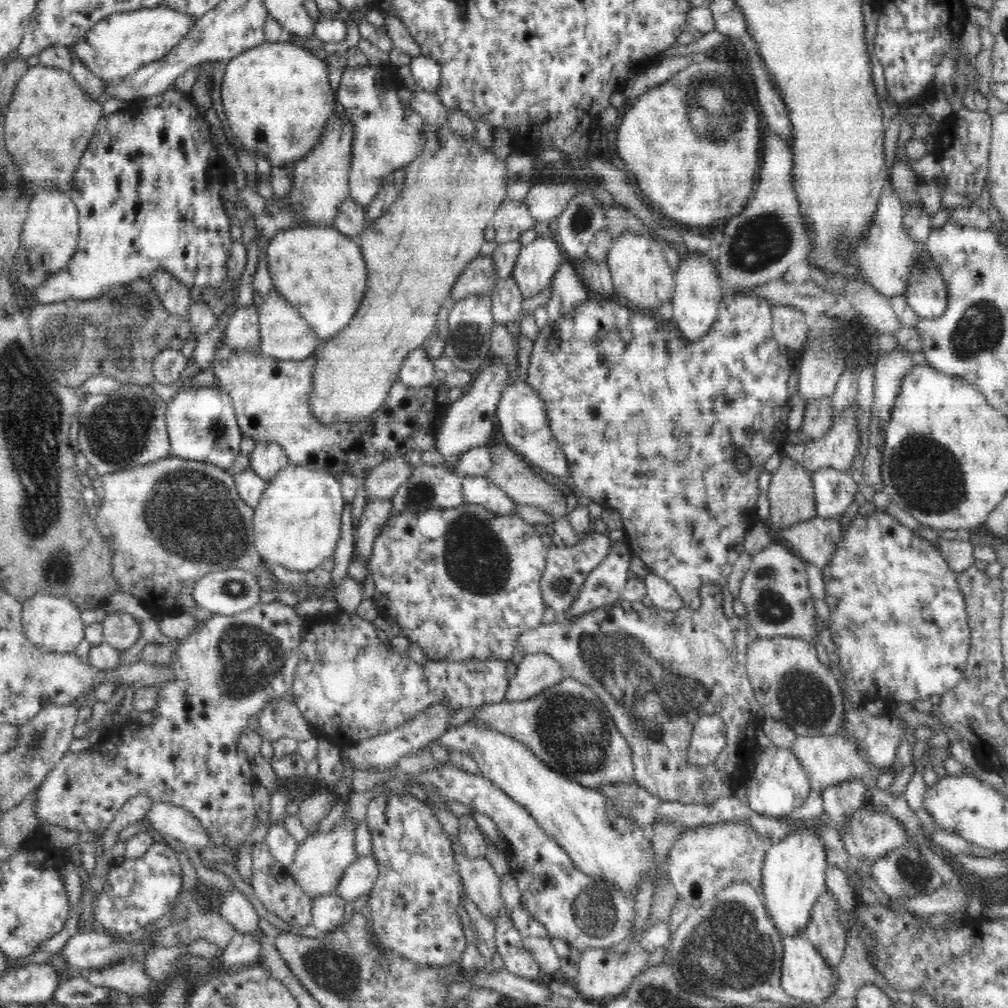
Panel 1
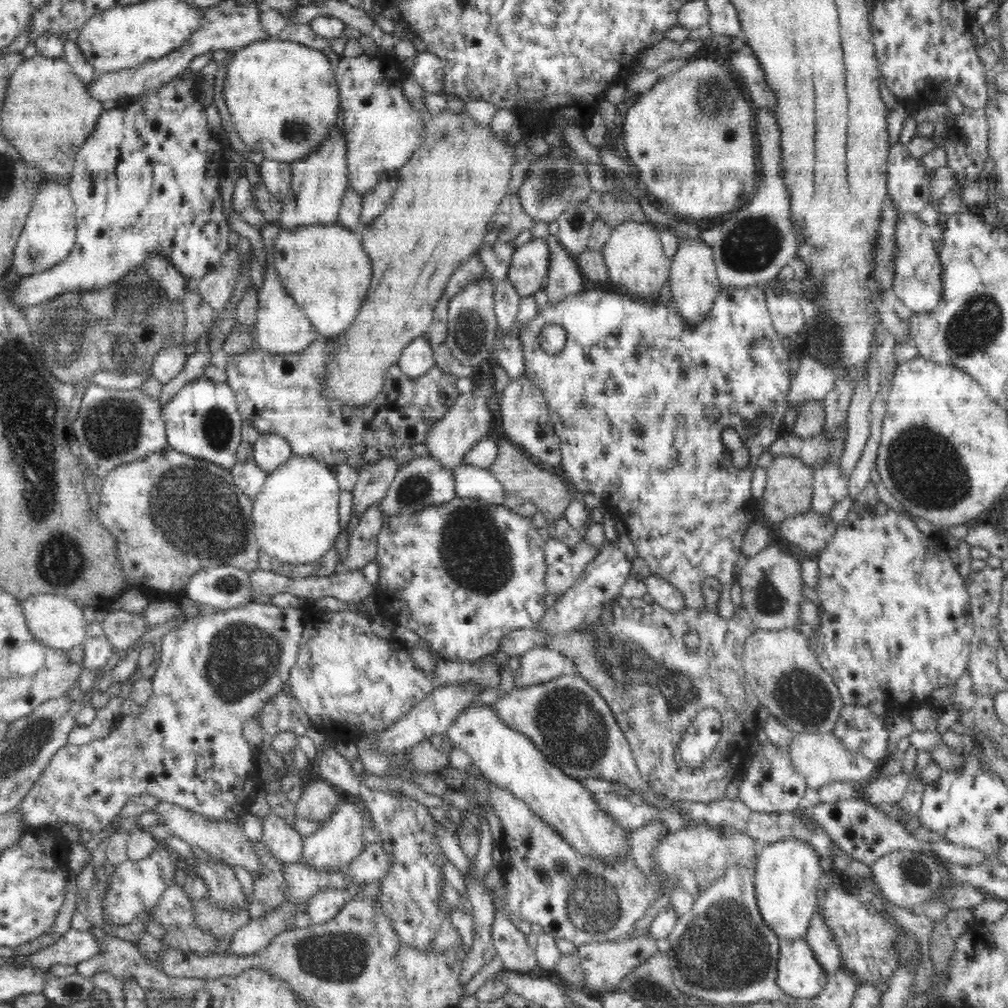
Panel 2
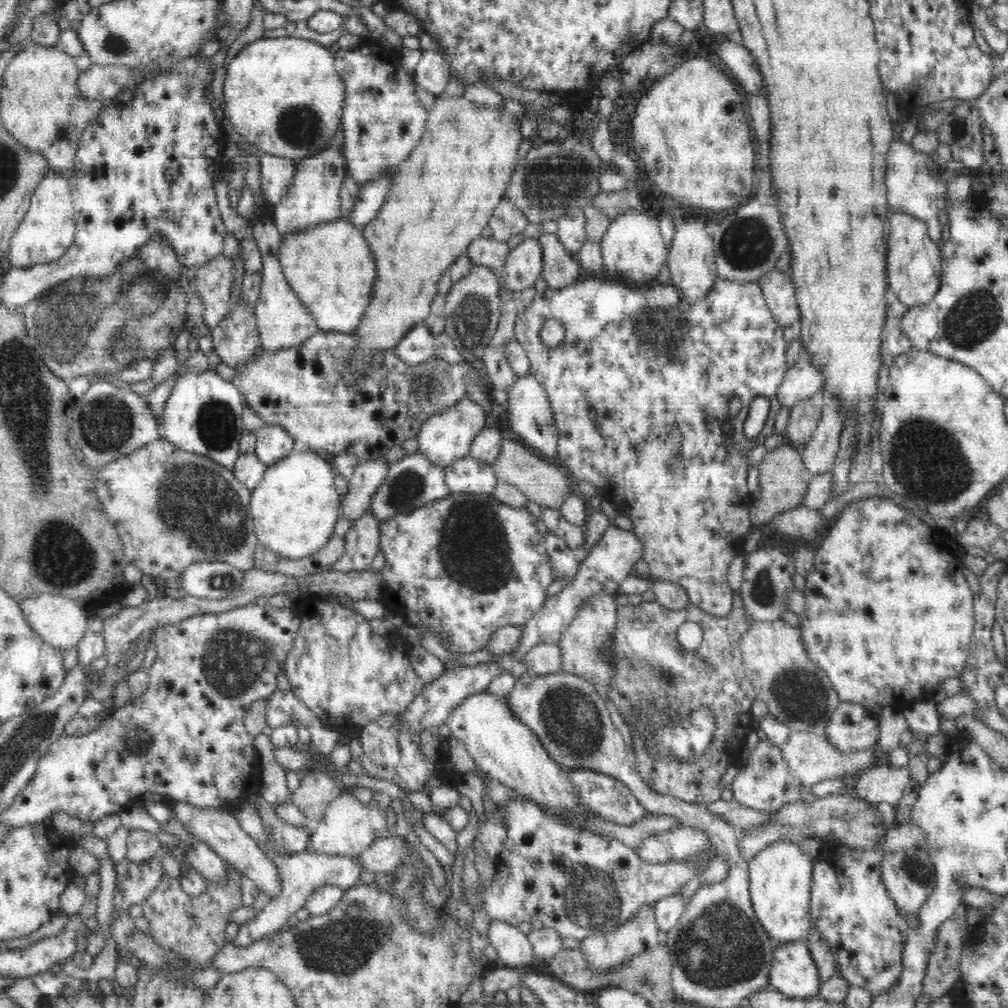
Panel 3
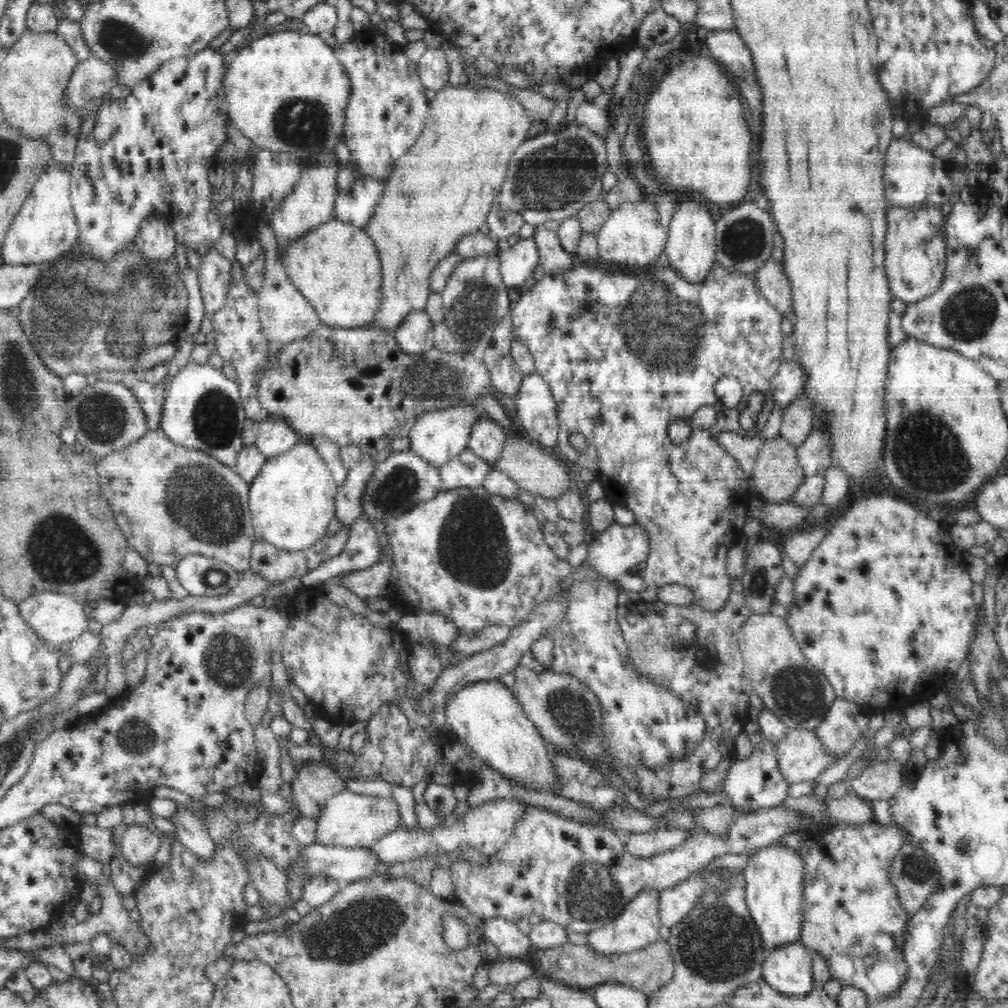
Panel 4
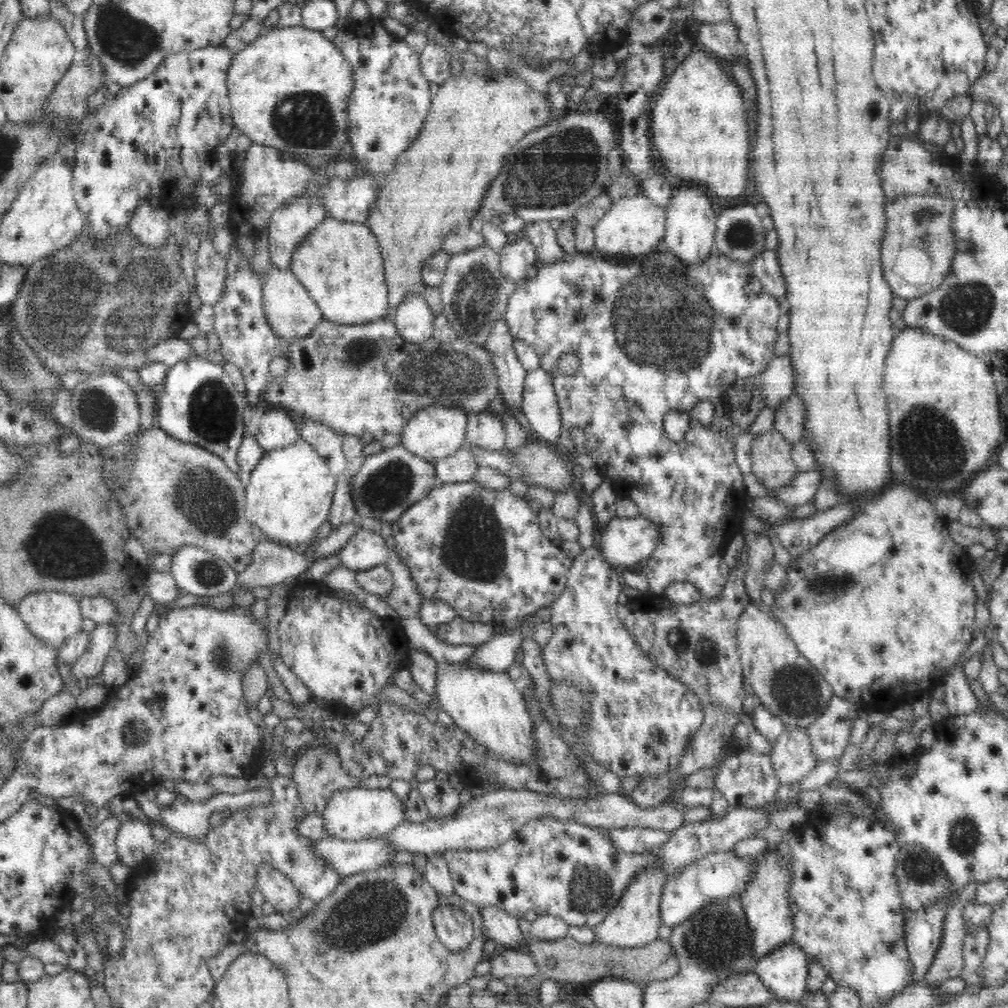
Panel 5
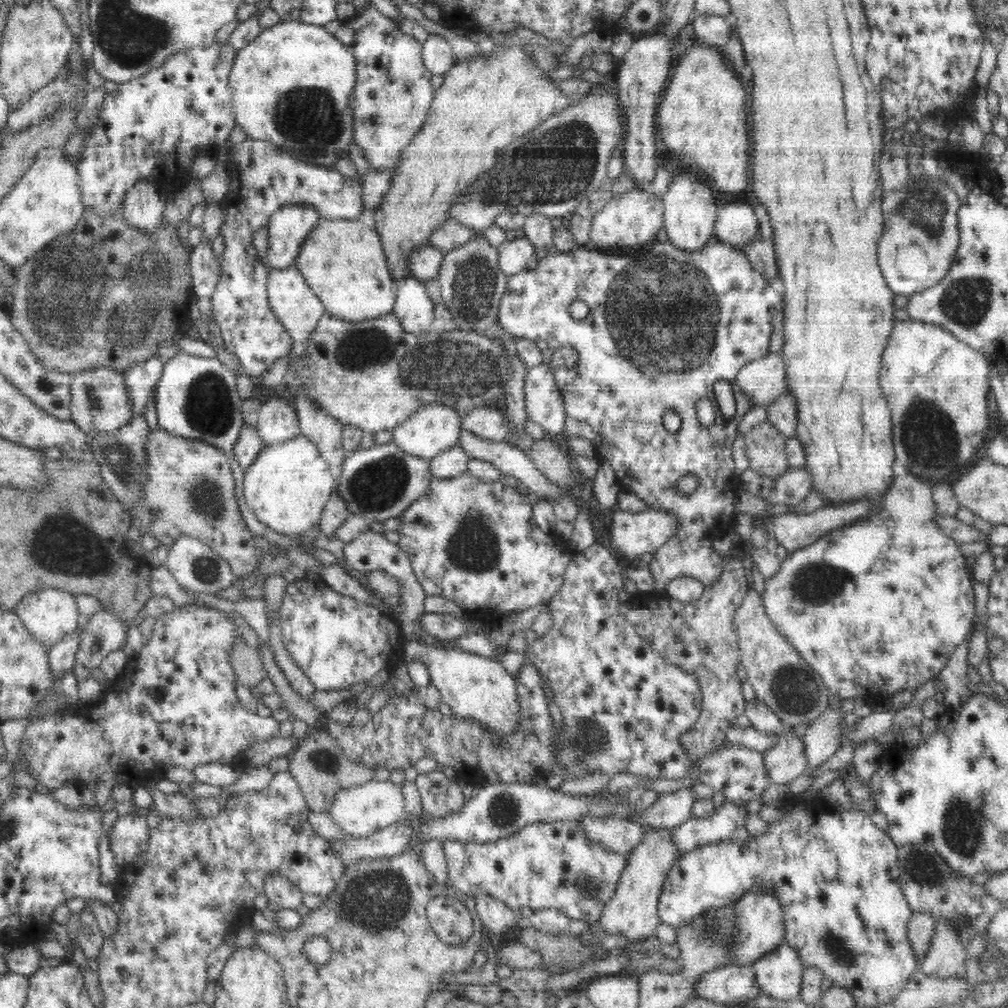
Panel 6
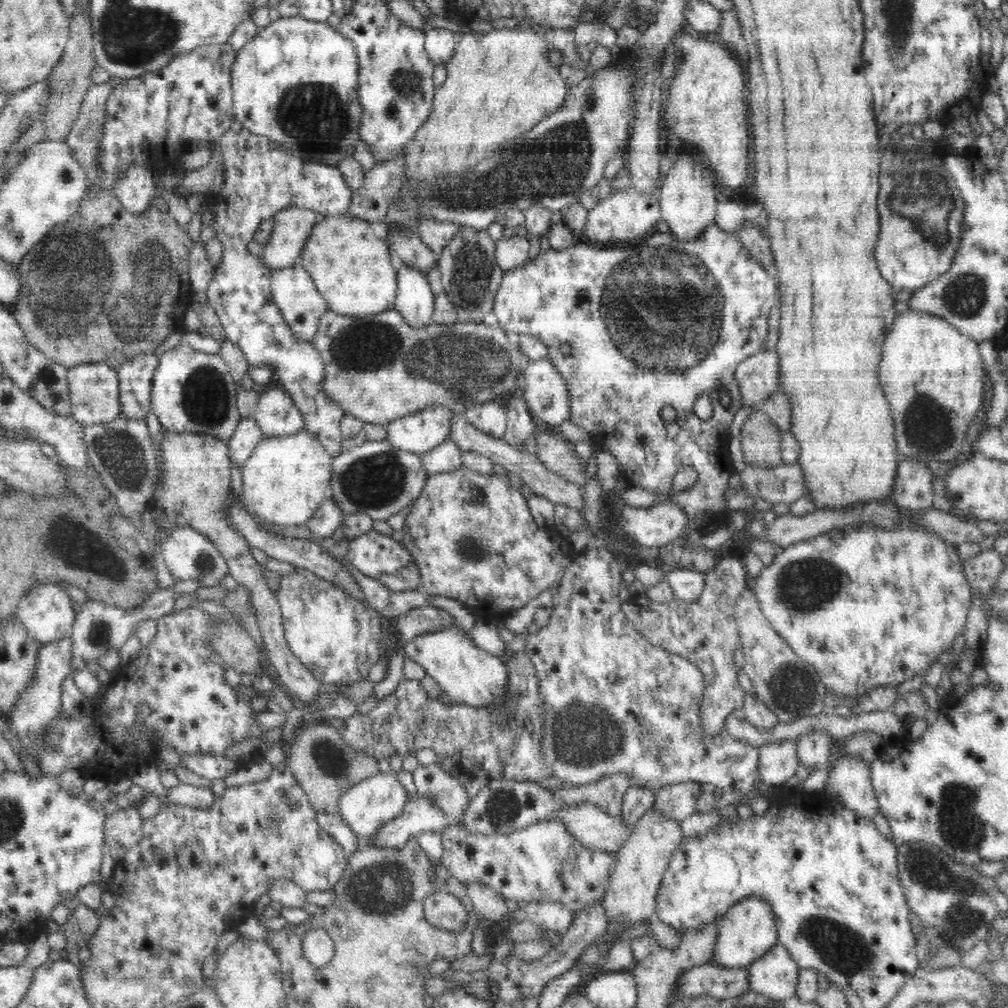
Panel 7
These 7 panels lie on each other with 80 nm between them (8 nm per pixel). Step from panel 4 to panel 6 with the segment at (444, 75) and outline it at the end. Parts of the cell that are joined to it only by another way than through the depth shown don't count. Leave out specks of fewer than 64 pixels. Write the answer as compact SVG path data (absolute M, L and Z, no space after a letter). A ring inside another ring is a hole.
M429 34L422 46L422 62L433 75L444 76L455 63L452 46L444 36Z

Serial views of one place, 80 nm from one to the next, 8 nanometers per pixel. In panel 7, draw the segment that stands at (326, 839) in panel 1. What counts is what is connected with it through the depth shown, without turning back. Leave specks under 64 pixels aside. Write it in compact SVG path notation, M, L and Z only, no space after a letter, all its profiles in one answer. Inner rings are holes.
M380 772L345 790L338 800L338 813L342 815L344 822L352 827L352 831L364 839L373 836L388 824L388 821L395 819L402 812L407 800L408 792L398 781L396 774Z

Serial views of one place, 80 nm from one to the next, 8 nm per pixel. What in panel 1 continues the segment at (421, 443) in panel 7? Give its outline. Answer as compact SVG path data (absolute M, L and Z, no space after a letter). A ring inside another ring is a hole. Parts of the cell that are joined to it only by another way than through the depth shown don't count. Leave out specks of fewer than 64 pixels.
M493 357L485 368L474 375L462 398L450 405L448 412L444 415L442 426L435 436L435 446L444 457L444 465L449 469L452 469L456 460L471 448L486 445L494 430L492 416L497 412L498 401L510 382L512 380L507 364L500 364L499 359Z

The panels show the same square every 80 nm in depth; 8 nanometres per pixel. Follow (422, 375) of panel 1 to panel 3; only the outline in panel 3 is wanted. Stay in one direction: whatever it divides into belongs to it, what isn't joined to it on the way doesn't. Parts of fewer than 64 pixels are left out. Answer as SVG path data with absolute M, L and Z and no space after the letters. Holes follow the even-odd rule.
M425 323L415 324L395 346L396 355L414 366L435 356L435 339Z

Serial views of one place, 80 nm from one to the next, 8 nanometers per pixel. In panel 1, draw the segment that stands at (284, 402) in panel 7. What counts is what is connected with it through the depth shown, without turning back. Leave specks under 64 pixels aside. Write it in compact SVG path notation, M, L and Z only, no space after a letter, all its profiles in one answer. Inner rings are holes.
M258 443L251 453L250 468L266 482L272 480L288 463L286 451L276 443Z

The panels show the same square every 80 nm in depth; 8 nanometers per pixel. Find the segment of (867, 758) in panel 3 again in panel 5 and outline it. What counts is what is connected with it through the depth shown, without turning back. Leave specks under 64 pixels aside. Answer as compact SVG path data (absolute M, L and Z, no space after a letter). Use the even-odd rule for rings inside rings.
M804 726L796 728L796 730L790 730L790 732L788 730L782 732L768 755L782 785L801 781L819 762L812 754L812 745Z

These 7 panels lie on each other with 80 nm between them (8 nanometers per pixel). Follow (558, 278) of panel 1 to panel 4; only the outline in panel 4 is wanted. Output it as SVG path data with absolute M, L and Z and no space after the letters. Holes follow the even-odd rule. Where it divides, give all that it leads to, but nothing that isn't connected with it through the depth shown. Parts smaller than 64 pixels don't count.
M539 225L532 237L538 247L539 262L548 275L557 275L576 265L577 259L574 254L564 251L556 231Z

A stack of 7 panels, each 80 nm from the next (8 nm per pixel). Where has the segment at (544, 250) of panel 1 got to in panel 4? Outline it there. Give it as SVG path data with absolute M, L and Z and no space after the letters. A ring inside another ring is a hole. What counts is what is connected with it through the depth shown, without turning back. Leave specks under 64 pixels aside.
M533 237L519 239L511 247L502 247L499 256L499 267L502 281L508 288L522 287L528 276L532 275L538 266L540 256Z

